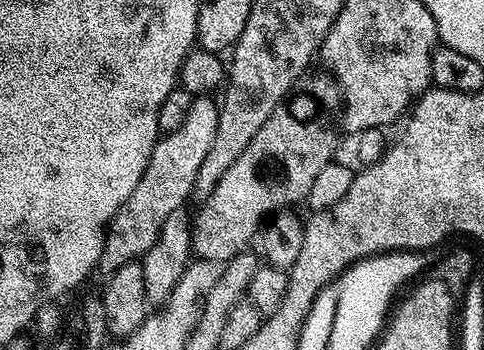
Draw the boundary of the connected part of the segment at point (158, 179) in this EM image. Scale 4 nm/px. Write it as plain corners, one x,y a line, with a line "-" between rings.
197,96
191,108
187,108
187,116
177,131
158,137
151,160
143,176
139,176
139,184
135,184
135,192
127,196
105,231
103,252
97,261
97,270
103,272
102,275
108,276
123,268
123,264
141,260
159,238
167,216
190,201
195,172
199,172
211,143
215,141
215,124
219,124
218,103
212,97

